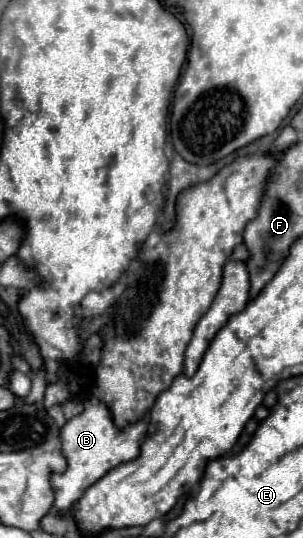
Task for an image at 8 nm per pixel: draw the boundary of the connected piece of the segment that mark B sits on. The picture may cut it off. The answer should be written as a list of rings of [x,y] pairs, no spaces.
[[[88,398],[84,404],[84,412],[68,420],[60,430],[60,450],[66,460],[66,470],[52,472],[50,476],[52,490],[54,490],[52,512],[62,512],[62,510],[72,508],[72,504],[78,502],[78,498],[86,492],[86,488],[90,488],[94,482],[98,482],[118,464],[134,460],[146,436],[146,426],[148,426],[148,420],[140,420],[128,426],[126,430],[118,430],[106,406],[98,398]]]

